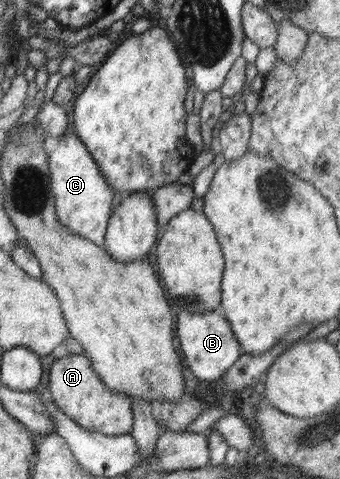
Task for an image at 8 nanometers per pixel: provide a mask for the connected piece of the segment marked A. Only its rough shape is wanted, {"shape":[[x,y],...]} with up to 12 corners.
{"shape":[[86,355],[50,369],[56,407],[84,429],[132,431],[131,397],[108,389]]}

